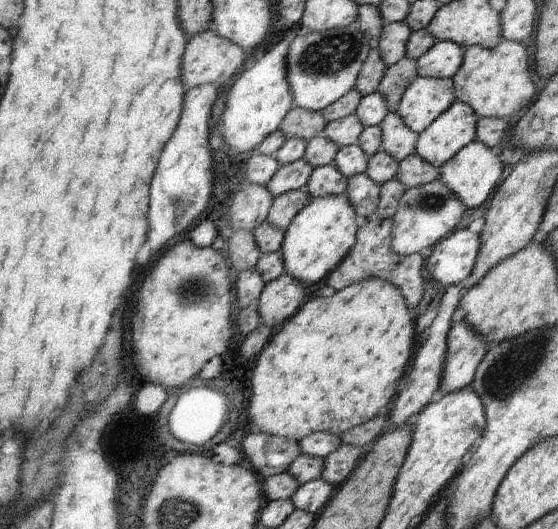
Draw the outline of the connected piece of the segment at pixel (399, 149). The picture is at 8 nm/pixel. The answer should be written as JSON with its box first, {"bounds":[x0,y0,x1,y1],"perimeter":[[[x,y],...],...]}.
{"bounds":[378,112,419,163],"perimeter":[[[389,112],[378,126],[382,131],[379,152],[388,153],[399,163],[415,154],[419,134],[409,129],[397,112]]]}

